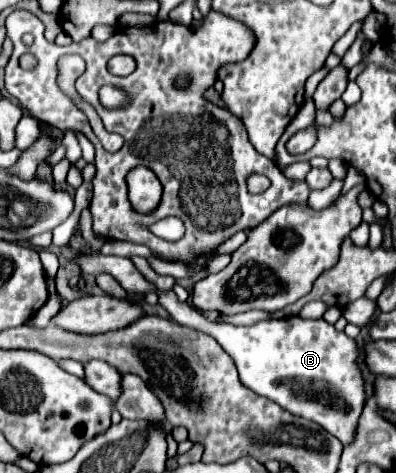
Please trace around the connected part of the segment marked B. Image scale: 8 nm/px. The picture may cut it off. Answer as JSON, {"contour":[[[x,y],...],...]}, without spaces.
{"contour":[[[75,256],[71,260],[87,274],[107,272],[111,274],[127,294],[139,296],[147,292],[155,292],[159,296],[159,304],[171,314],[177,324],[199,328],[201,332],[211,334],[223,350],[235,360],[239,370],[241,384],[253,390],[257,396],[263,396],[293,416],[301,416],[323,426],[329,434],[337,436],[345,446],[355,440],[359,416],[367,402],[365,380],[359,366],[361,350],[353,338],[345,332],[337,332],[335,326],[327,324],[323,318],[305,320],[301,316],[291,316],[283,320],[261,320],[251,326],[233,326],[233,324],[217,324],[207,320],[201,312],[191,308],[187,302],[179,302],[175,292],[161,292],[155,284],[147,282],[135,264],[129,258],[117,256]]]}

